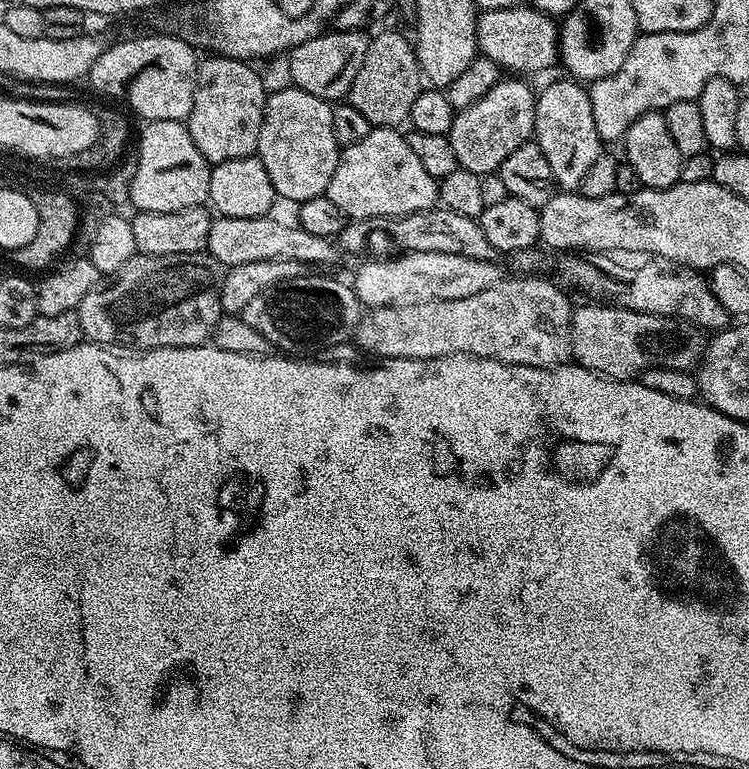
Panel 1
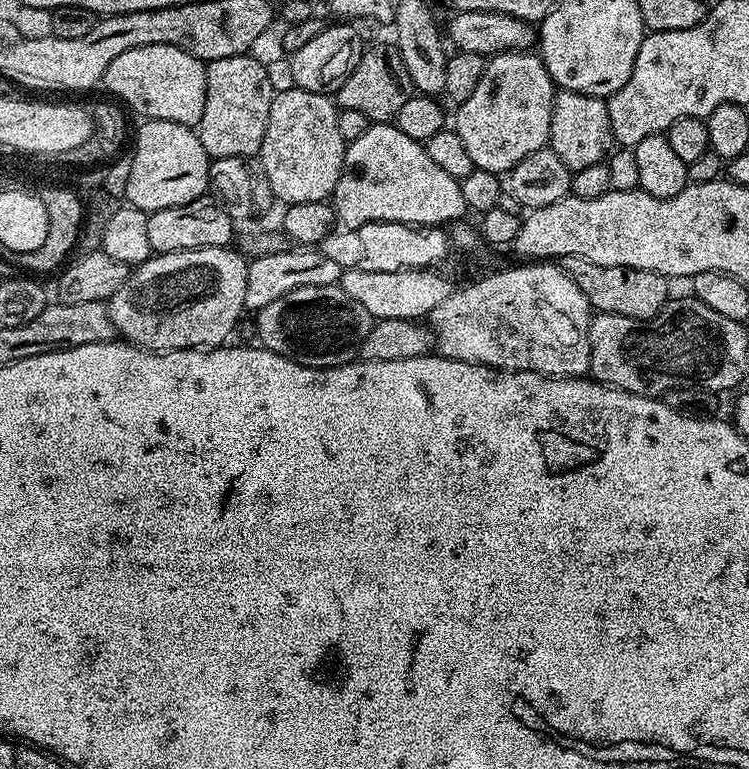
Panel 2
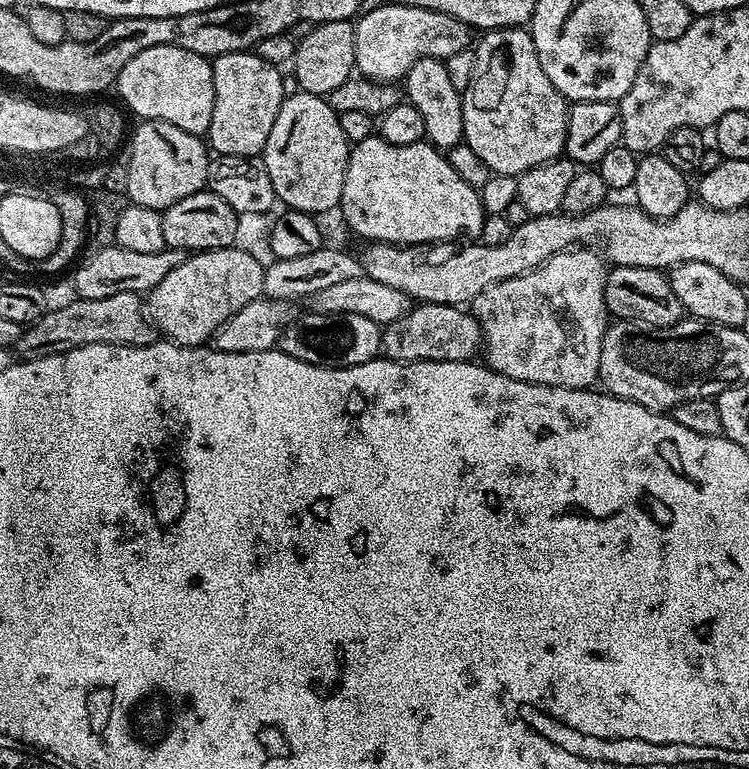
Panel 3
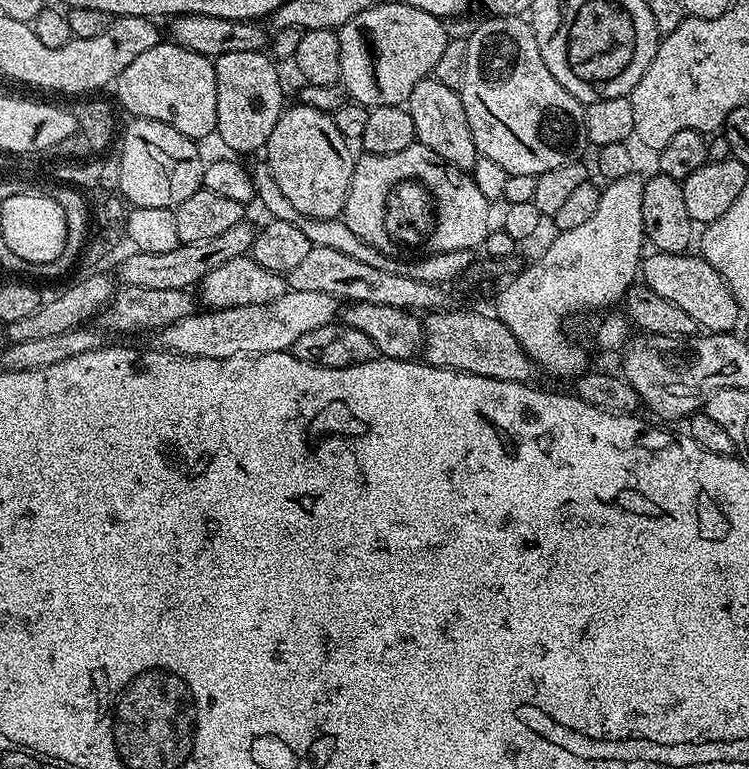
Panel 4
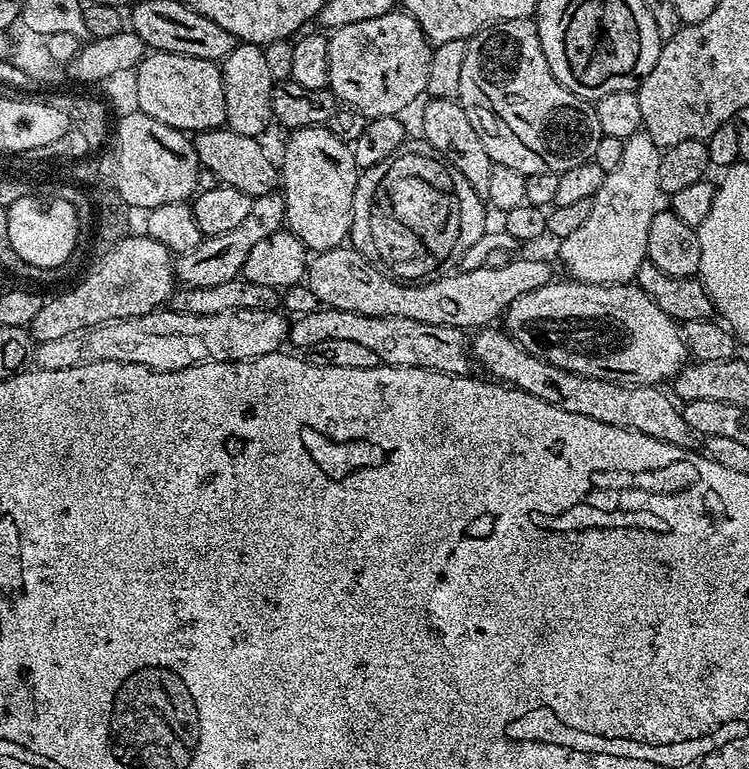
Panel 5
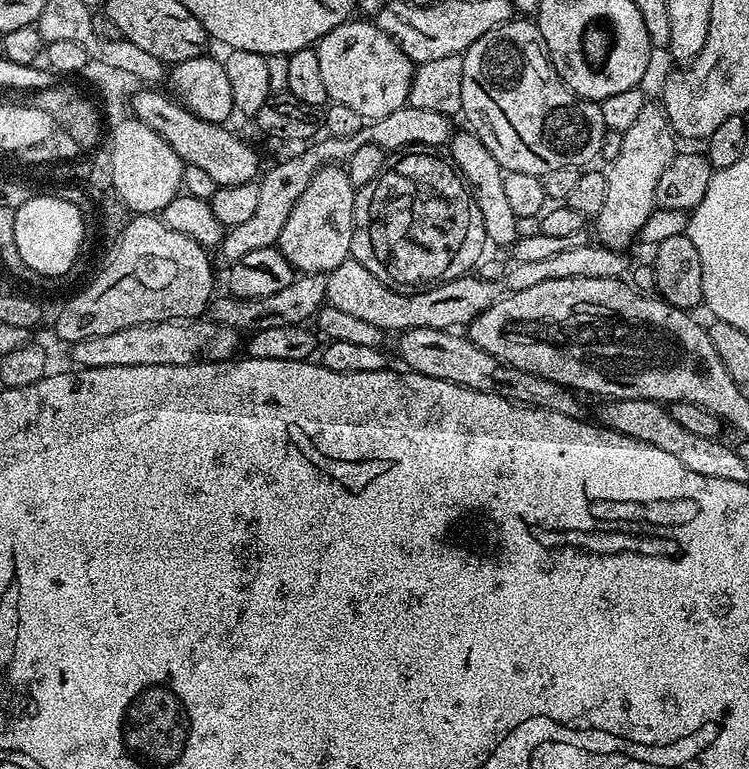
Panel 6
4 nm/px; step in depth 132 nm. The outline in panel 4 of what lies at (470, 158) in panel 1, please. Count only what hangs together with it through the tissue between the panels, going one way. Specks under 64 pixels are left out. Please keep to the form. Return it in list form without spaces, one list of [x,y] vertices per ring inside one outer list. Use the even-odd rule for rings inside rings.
[[[492,16],[484,18],[480,25],[473,30],[472,36],[467,37],[468,53],[466,54],[466,82],[460,88],[459,94],[462,98],[462,106],[466,110],[466,118],[470,122],[470,134],[474,134],[477,153],[493,162],[498,162],[502,170],[506,170],[509,176],[514,174],[530,174],[537,177],[546,174],[546,170],[554,170],[557,166],[566,166],[570,162],[580,160],[583,157],[584,148],[589,147],[586,126],[584,125],[585,105],[580,103],[574,94],[567,92],[564,87],[550,74],[550,66],[542,62],[542,50],[538,50],[538,38],[534,34],[531,23],[524,16]]]

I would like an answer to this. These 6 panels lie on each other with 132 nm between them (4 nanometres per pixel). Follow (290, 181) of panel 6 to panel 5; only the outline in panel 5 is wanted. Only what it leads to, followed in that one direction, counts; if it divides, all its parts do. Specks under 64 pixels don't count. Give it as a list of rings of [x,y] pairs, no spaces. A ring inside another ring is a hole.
[[[279,191],[262,194],[252,198],[250,214],[242,221],[242,226],[234,226],[234,230],[226,230],[226,234],[206,236],[201,239],[194,250],[179,253],[174,260],[176,279],[185,288],[201,288],[202,286],[218,286],[221,282],[237,279],[244,271],[246,257],[257,242],[285,227],[284,198]]]

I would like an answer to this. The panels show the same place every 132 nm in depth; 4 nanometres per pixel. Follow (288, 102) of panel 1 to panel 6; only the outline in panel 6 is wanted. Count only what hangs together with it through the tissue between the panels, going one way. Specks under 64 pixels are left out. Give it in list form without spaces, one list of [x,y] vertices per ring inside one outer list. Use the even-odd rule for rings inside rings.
[[[325,164],[310,178],[306,190],[302,190],[302,198],[290,210],[290,218],[286,218],[286,226],[282,226],[278,247],[293,269],[300,274],[327,274],[349,259],[352,254],[352,211],[356,205],[357,189],[350,182],[347,171],[336,164]]]

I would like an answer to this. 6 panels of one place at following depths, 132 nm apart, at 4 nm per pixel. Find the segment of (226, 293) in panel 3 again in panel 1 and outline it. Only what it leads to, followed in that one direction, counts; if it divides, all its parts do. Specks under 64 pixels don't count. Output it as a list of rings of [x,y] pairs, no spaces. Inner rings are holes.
[[[206,250],[194,254],[132,256],[122,270],[111,273],[82,298],[78,315],[84,335],[91,343],[137,353],[149,352],[152,348],[207,345],[224,312],[222,284],[225,271],[218,258]]]

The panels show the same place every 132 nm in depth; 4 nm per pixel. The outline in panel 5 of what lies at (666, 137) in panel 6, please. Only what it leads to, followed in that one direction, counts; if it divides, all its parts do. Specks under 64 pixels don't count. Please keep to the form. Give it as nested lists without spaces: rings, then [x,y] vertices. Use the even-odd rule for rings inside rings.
[[[646,131],[624,141],[622,158],[614,170],[605,172],[602,190],[593,196],[590,218],[564,240],[559,241],[560,260],[567,275],[582,284],[626,284],[635,281],[638,266],[647,257],[646,234],[662,199],[658,182],[660,149]]]

